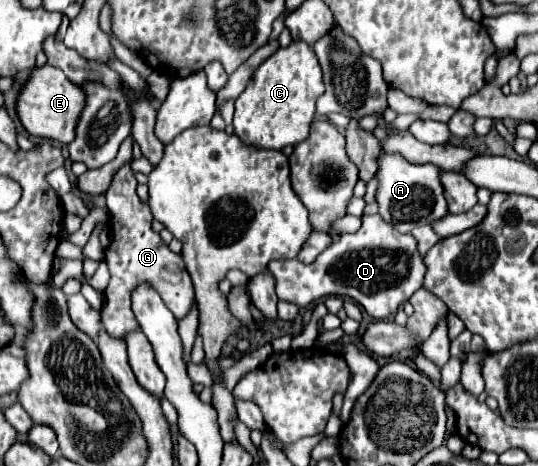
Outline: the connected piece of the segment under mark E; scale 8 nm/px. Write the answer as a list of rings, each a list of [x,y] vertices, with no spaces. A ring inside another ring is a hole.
[[[48,64],[36,66],[30,72],[28,80],[24,82],[16,98],[16,114],[22,126],[26,128],[26,132],[32,136],[56,140],[62,144],[68,144],[74,140],[74,126],[78,122],[82,106],[84,106],[82,88],[76,84],[70,84],[64,72],[58,72],[58,68],[50,68]]]

